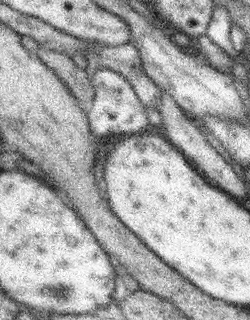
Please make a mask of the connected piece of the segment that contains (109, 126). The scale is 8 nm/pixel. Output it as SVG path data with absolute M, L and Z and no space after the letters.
M98 68L94 72L91 84L95 97L86 110L86 120L88 120L88 130L94 137L104 138L116 133L146 132L146 129L150 129L151 125L148 124L144 112L145 107L138 101L133 87L125 77L111 69Z

